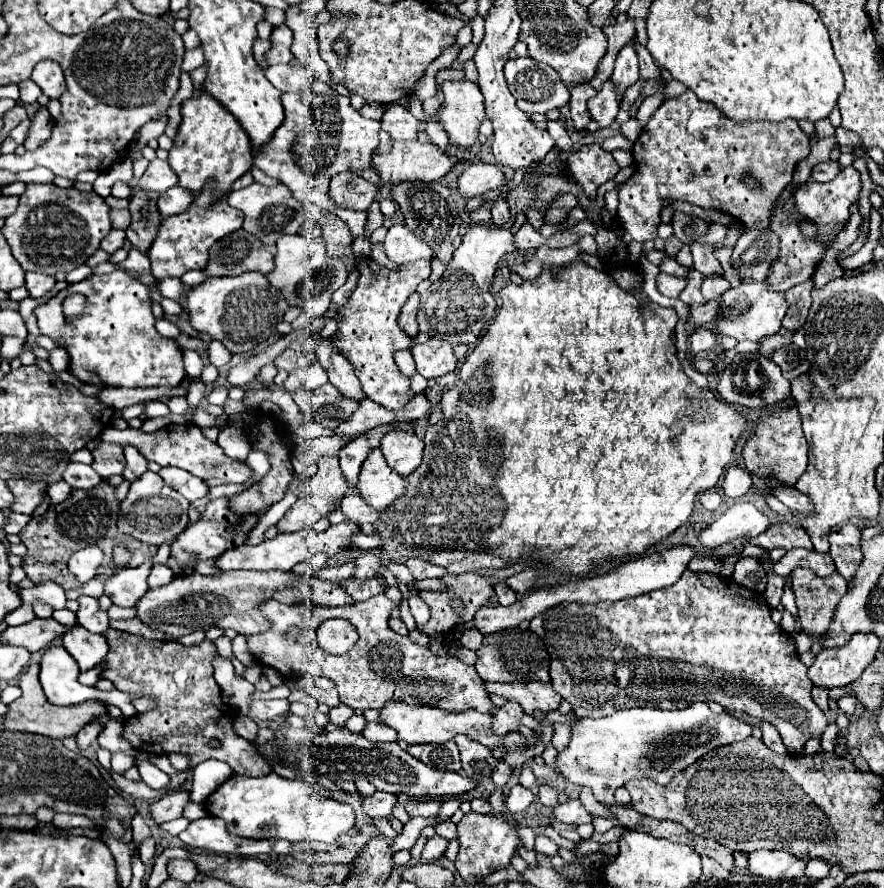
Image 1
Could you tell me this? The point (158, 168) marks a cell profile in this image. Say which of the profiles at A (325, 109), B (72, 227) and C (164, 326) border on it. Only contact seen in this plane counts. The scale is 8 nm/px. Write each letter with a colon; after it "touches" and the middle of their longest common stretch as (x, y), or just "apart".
A: apart
B: apart
C: apart

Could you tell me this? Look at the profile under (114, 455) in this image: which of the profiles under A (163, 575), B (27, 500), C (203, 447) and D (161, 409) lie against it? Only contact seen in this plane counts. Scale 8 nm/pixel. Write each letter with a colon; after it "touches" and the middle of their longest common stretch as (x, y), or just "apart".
A: apart
B: apart
C: touches (112, 442)
D: apart

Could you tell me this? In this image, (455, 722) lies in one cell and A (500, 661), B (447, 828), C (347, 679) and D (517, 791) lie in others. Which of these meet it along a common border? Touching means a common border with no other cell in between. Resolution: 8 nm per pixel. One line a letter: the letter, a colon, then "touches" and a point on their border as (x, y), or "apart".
A: apart
B: apart
C: touches (437, 706)
D: apart

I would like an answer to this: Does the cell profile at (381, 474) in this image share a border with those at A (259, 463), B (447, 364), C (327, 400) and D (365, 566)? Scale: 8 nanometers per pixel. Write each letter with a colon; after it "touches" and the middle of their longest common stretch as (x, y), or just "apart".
A: apart
B: apart
C: apart
D: apart

